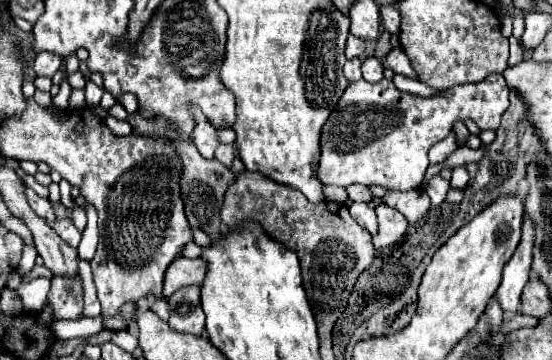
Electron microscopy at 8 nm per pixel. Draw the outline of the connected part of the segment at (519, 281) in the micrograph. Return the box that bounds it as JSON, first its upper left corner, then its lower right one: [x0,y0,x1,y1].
[497,215,535,313]

